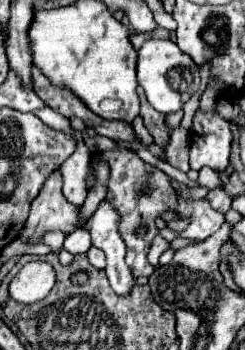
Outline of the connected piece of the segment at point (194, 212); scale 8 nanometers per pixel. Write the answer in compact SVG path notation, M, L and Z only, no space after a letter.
M180 198L178 210L176 210L182 218L190 216L192 222L190 226L180 234L182 238L192 238L192 240L206 240L208 236L212 236L224 222L224 214L220 214L218 210L210 208L208 202L204 200L194 200L194 202L184 202Z

